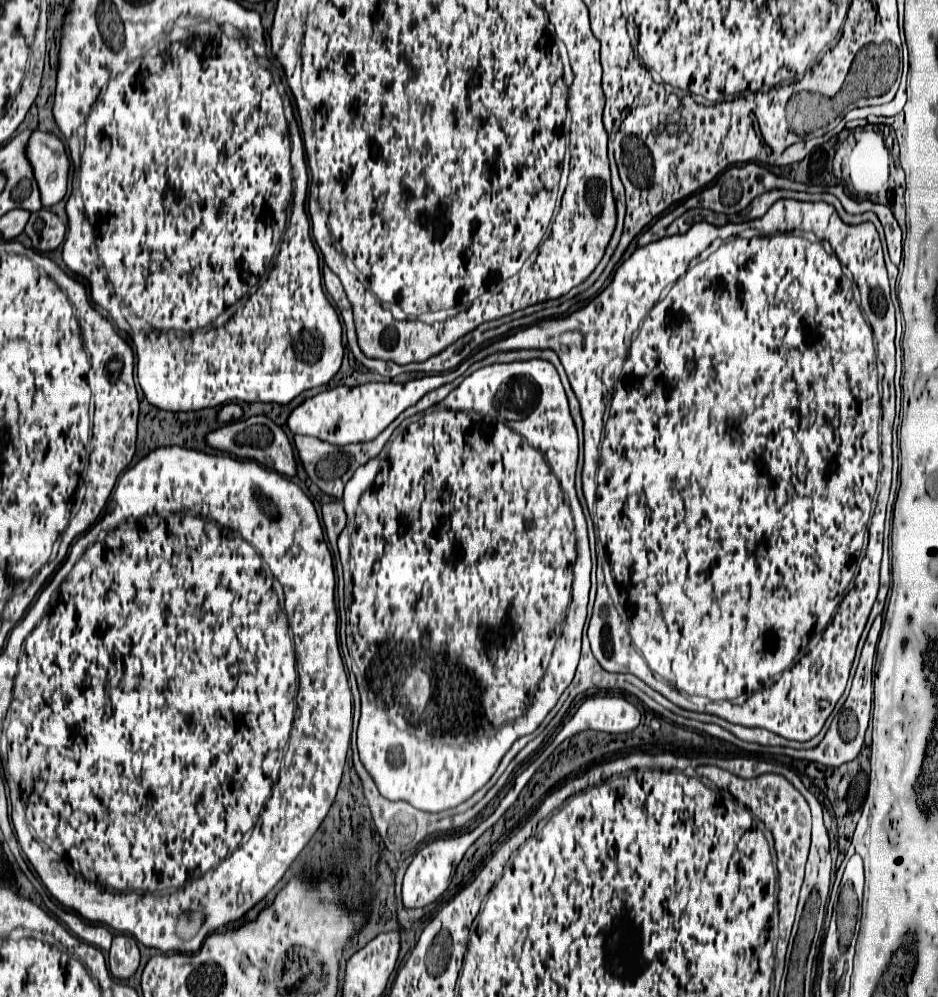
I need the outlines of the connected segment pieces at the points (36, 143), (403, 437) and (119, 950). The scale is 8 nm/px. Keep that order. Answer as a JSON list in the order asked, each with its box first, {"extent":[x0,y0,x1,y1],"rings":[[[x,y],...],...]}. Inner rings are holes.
[{"extent":[26,131,70,207],"rings":[[[34,131],[26,143],[26,157],[40,189],[42,207],[56,205],[66,195],[70,167],[62,141],[52,133]]]},{"extent":[337,359,592,813],"rings":[[[530,359],[530,361],[514,361],[514,363],[494,363],[494,365],[488,365],[488,367],[482,367],[482,369],[478,369],[478,371],[474,371],[474,373],[472,373],[472,375],[468,375],[468,377],[466,377],[466,379],[464,379],[464,381],[462,381],[462,383],[460,383],[460,385],[458,385],[458,387],[456,387],[456,389],[454,389],[454,391],[452,391],[452,393],[450,393],[450,395],[448,395],[448,397],[446,397],[446,399],[444,399],[444,400],[443,400],[443,401],[440,401],[440,403],[438,403],[438,405],[434,405],[434,407],[430,407],[430,409],[426,409],[426,411],[424,411],[424,413],[418,413],[418,415],[414,415],[414,416],[412,416],[412,417],[410,417],[410,418],[407,418],[407,419],[405,419],[405,420],[404,420],[404,421],[403,421],[403,422],[402,422],[402,423],[401,423],[401,424],[400,424],[400,425],[399,425],[399,427],[398,427],[398,428],[397,428],[397,429],[396,429],[396,430],[395,430],[395,431],[394,431],[394,433],[393,433],[393,434],[392,434],[392,436],[391,436],[391,437],[390,437],[390,441],[388,441],[388,443],[386,443],[386,447],[384,447],[384,449],[382,449],[382,453],[380,453],[380,455],[378,455],[378,457],[380,457],[380,471],[378,471],[378,473],[376,473],[376,463],[364,463],[364,465],[360,465],[360,469],[356,469],[356,473],[354,473],[354,475],[352,475],[352,479],[350,479],[350,481],[348,481],[348,483],[346,483],[346,487],[344,487],[344,497],[342,497],[342,505],[344,505],[344,511],[346,511],[346,515],[348,515],[348,523],[346,523],[346,527],[344,527],[344,531],[342,531],[342,533],[340,533],[340,537],[338,537],[338,541],[337,541],[337,545],[338,545],[338,550],[339,550],[339,555],[340,555],[340,560],[341,560],[341,563],[342,563],[342,567],[343,567],[343,575],[344,575],[344,582],[345,582],[345,591],[352,591],[352,601],[350,601],[350,602],[349,602],[349,606],[350,606],[350,607],[349,607],[349,614],[347,614],[347,620],[348,620],[348,621],[347,621],[347,628],[346,628],[346,634],[347,634],[347,647],[348,647],[348,651],[350,651],[350,657],[352,657],[352,659],[354,659],[354,663],[356,663],[356,667],[358,667],[358,669],[360,669],[360,673],[362,673],[362,677],[356,677],[356,679],[358,679],[358,689],[360,689],[360,695],[362,695],[362,715],[360,715],[360,723],[358,723],[358,729],[357,729],[357,747],[358,747],[358,753],[360,753],[360,761],[362,761],[362,765],[364,765],[364,767],[366,767],[366,771],[368,771],[368,773],[370,773],[370,777],[372,777],[372,779],[374,779],[374,783],[376,783],[376,787],[378,787],[378,791],[380,791],[380,795],[382,795],[382,797],[386,797],[386,799],[390,799],[390,801],[406,801],[406,803],[410,803],[410,805],[412,805],[412,807],[416,807],[416,809],[420,809],[420,811],[426,811],[426,813],[440,813],[440,811],[446,811],[446,809],[452,809],[452,807],[458,807],[458,805],[460,805],[460,803],[464,803],[464,801],[466,801],[466,799],[470,799],[470,797],[472,797],[472,795],[474,795],[474,793],[476,793],[476,791],[478,791],[478,789],[482,789],[482,787],[484,787],[484,785],[486,785],[486,783],[488,783],[488,781],[490,781],[490,777],[492,777],[492,775],[494,775],[494,773],[496,773],[496,769],[498,769],[498,765],[500,765],[500,761],[502,761],[502,757],[504,757],[504,755],[506,755],[506,751],[508,751],[508,749],[510,749],[510,747],[512,747],[512,743],[514,743],[514,741],[516,741],[516,739],[520,739],[520,737],[522,737],[522,735],[530,735],[530,733],[532,733],[532,731],[536,731],[536,729],[538,729],[538,727],[540,727],[540,723],[542,723],[542,721],[544,721],[544,717],[546,717],[546,715],[548,715],[548,713],[550,713],[550,709],[552,709],[552,707],[554,707],[554,705],[556,705],[556,701],[558,701],[558,697],[560,697],[560,695],[562,695],[562,693],[564,693],[564,689],[566,689],[566,687],[568,687],[568,685],[570,685],[570,681],[572,681],[572,677],[574,677],[574,675],[575,675],[575,673],[576,673],[576,667],[578,667],[578,659],[580,659],[580,639],[582,639],[582,627],[584,627],[584,624],[585,624],[585,622],[586,622],[586,607],[588,607],[588,600],[589,600],[589,593],[590,593],[590,587],[591,587],[591,580],[590,580],[590,575],[591,575],[591,568],[592,568],[592,562],[591,562],[591,554],[590,554],[590,547],[589,547],[589,539],[588,539],[588,531],[587,531],[587,523],[586,523],[586,519],[585,519],[585,516],[584,516],[584,513],[583,513],[583,509],[582,509],[582,505],[580,505],[580,501],[578,501],[578,497],[576,497],[576,487],[574,487],[574,477],[576,477],[576,463],[578,463],[578,435],[576,435],[576,427],[574,427],[574,421],[572,421],[572,415],[570,415],[570,407],[568,407],[568,399],[566,399],[566,393],[564,393],[564,387],[562,387],[562,383],[560,383],[560,377],[558,377],[558,371],[556,371],[556,367],[554,367],[554,365],[552,365],[552,363],[550,363],[550,361],[544,361],[544,359]],[[500,405],[504,405],[504,407],[506,407],[506,409],[504,409],[504,411],[502,411],[502,415],[500,415]],[[495,407],[496,407],[496,411],[498,411],[498,415],[500,415],[500,417],[502,417],[502,421],[504,421],[504,423],[506,423],[506,425],[504,425],[504,423],[502,423],[502,421],[498,421],[498,419],[496,419],[496,417],[484,417],[484,416],[486,416],[486,415],[487,415],[487,414],[488,414],[488,413],[492,413],[492,412],[493,412],[493,411],[495,411]],[[460,669],[464,669],[464,673],[468,673],[468,677],[476,677],[476,679],[474,679],[474,681],[470,681],[470,683],[468,683],[468,681],[462,681],[462,671],[460,671]],[[476,681],[480,681],[480,689],[484,689],[484,703],[482,703],[482,699],[480,699],[480,697],[478,697],[478,689],[476,689],[476,685],[478,685],[478,683],[476,683]]]},{"extent":[108,935,140,979],"rings":[[[116,935],[110,947],[108,965],[110,973],[116,979],[128,979],[134,975],[140,963],[140,951],[136,945],[136,939],[130,935]]]}]

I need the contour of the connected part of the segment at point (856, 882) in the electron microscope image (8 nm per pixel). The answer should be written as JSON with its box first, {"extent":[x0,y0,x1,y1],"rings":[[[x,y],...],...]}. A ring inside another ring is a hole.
{"extent":[841,854,864,902],"rings":[[[858,854],[853,855],[849,859],[842,877],[841,885],[843,886],[848,882],[852,883],[857,897],[861,902],[864,890],[864,866],[863,860]]]}

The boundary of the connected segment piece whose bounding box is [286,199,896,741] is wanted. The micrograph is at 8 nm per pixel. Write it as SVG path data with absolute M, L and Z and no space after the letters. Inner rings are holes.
M780 199L760 219L746 221L746 223L726 223L722 227L700 221L700 223L694 223L682 235L662 237L662 239L652 241L644 247L636 247L636 251L616 269L608 287L600 295L596 295L588 305L584 305L582 309L578 309L578 311L574 311L566 317L544 319L544 321L538 321L538 323L534 323L526 329L520 329L520 331L516 331L508 337L495 340L490 345L482 347L478 353L464 360L450 372L446 371L442 375L426 375L422 379L408 381L406 385L366 383L366 385L358 385L358 387L336 387L336 389L318 393L314 397L306 399L304 403L300 403L290 413L286 423L288 423L288 429L292 433L312 435L312 437L326 441L330 445L344 447L344 445L350 445L350 443L366 443L366 441L372 441L376 435L380 435L404 409L416 405L430 389L438 389L438 387L454 381L454 379L463 375L473 363L484 359L486 355L490 355L494 351L530 349L530 347L540 347L540 349L550 347L550 349L554 349L558 353L558 357L560 357L560 361L566 369L568 381L572 383L572 389L574 389L574 393L580 401L582 419L584 419L582 488L590 516L595 524L597 537L597 592L590 620L592 623L589 624L587 634L596 661L608 673L632 673L632 675L640 677L644 683L648 683L652 689L662 693L666 699L670 699L678 707L699 713L712 713L712 715L718 715L718 717L722 717L730 723L744 725L744 727L768 729L768 731L772 731L772 733L776 733L784 739L808 741L808 739L812 739L820 733L828 715L832 713L834 705L838 703L838 699L844 693L840 689L846 689L846 681L848 681L848 673L850 673L852 661L855 658L858 641L862 631L864 631L864 625L866 625L872 605L876 601L880 586L884 523L893 466L892 430L896 412L894 386L895 335L895 308L890 301L888 273L884 257L882 257L882 245L880 245L880 237L878 237L876 227L868 221L858 223L858 225L848 225L848 223L840 221L836 209L830 203L804 203L804 201L794 201L794 199ZM746 229L756 229L760 235L754 235L752 239L740 237L740 233L746 231ZM794 231L812 231L818 239L830 243L834 255L828 255L820 243L810 243L804 237L792 235ZM718 237L722 241L728 241L728 243L722 243L708 259L696 261L702 255L702 251L706 251L710 247L710 243ZM670 283L672 283L672 289L668 291L668 295L664 299L660 299L660 293ZM872 333L877 343L877 357L885 367L881 398L883 411L880 411L878 371L876 371L876 355L874 355ZM874 493L876 493L876 499L874 511L872 517L870 517ZM866 531L869 532L868 545L866 553L864 553L862 549L864 549ZM862 555L864 555L864 558L860 563L858 577L856 577L854 567L858 565L858 559ZM852 579L854 579L854 585L850 587L848 597L844 597L848 583Z

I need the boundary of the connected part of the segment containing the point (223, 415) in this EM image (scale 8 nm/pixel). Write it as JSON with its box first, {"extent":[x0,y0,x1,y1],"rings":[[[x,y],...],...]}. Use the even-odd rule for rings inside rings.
{"extent":[216,403,242,423],"rings":[[[230,403],[230,405],[224,405],[224,407],[218,411],[216,419],[218,419],[220,423],[228,423],[228,421],[236,421],[236,419],[240,419],[240,415],[242,415],[240,405]]]}

